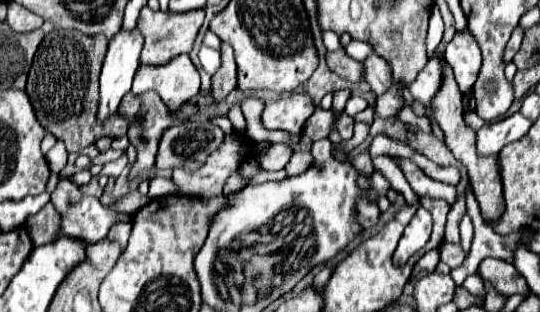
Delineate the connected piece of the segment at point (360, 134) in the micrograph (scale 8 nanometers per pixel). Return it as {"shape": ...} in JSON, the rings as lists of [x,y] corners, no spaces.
{"shape":[[[356,123],[356,127],[354,127],[354,137],[352,137],[350,141],[342,141],[342,147],[346,149],[346,153],[350,153],[354,147],[358,147],[358,145],[366,139],[368,129],[370,129],[368,123]]]}

